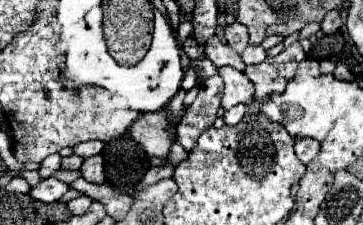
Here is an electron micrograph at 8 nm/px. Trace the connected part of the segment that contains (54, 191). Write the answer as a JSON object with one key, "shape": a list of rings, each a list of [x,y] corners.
{"shape":[[[47,178],[47,180],[43,180],[41,184],[33,186],[33,188],[29,190],[29,196],[31,196],[33,200],[41,200],[41,202],[45,202],[45,204],[51,204],[51,202],[57,202],[67,190],[69,190],[69,186],[67,186],[65,182],[61,182],[61,180],[57,180],[57,178]]]}

